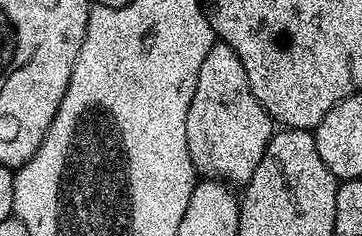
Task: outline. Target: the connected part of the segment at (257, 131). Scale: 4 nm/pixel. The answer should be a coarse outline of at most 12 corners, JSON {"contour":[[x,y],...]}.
{"contour":[[216,41],[186,112],[197,175],[246,184],[274,133]]}

